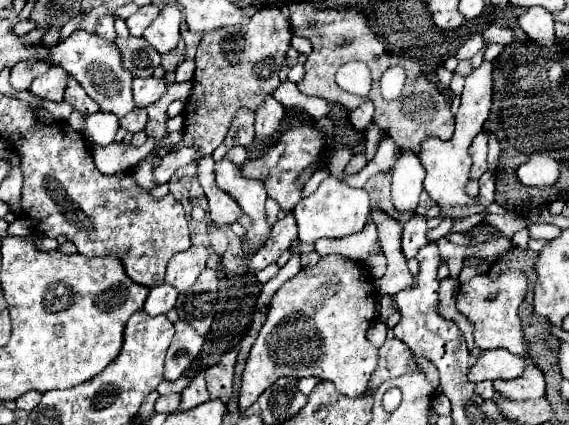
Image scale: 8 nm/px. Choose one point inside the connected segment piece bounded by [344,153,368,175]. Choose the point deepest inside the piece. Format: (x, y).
(357, 162)

